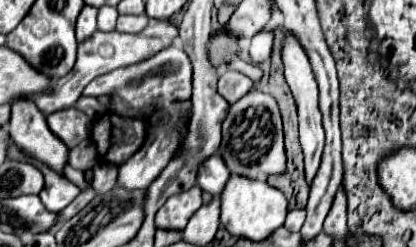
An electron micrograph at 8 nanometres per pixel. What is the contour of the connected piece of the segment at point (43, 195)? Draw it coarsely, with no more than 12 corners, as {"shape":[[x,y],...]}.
{"shape":[[44,171],[42,205],[50,213],[62,211],[80,189],[62,175]]}

